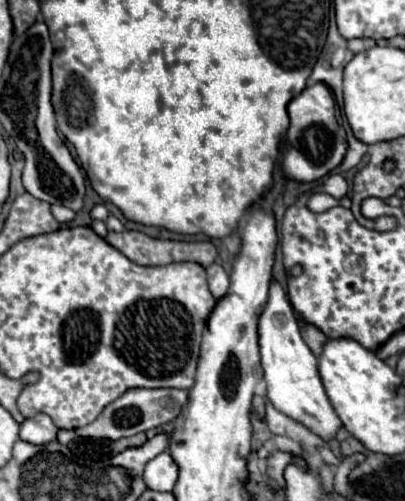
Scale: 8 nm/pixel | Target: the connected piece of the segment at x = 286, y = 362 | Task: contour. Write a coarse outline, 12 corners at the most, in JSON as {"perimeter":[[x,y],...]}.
{"perimeter":[[283,286],[259,316],[269,402],[335,438],[341,420]]}

